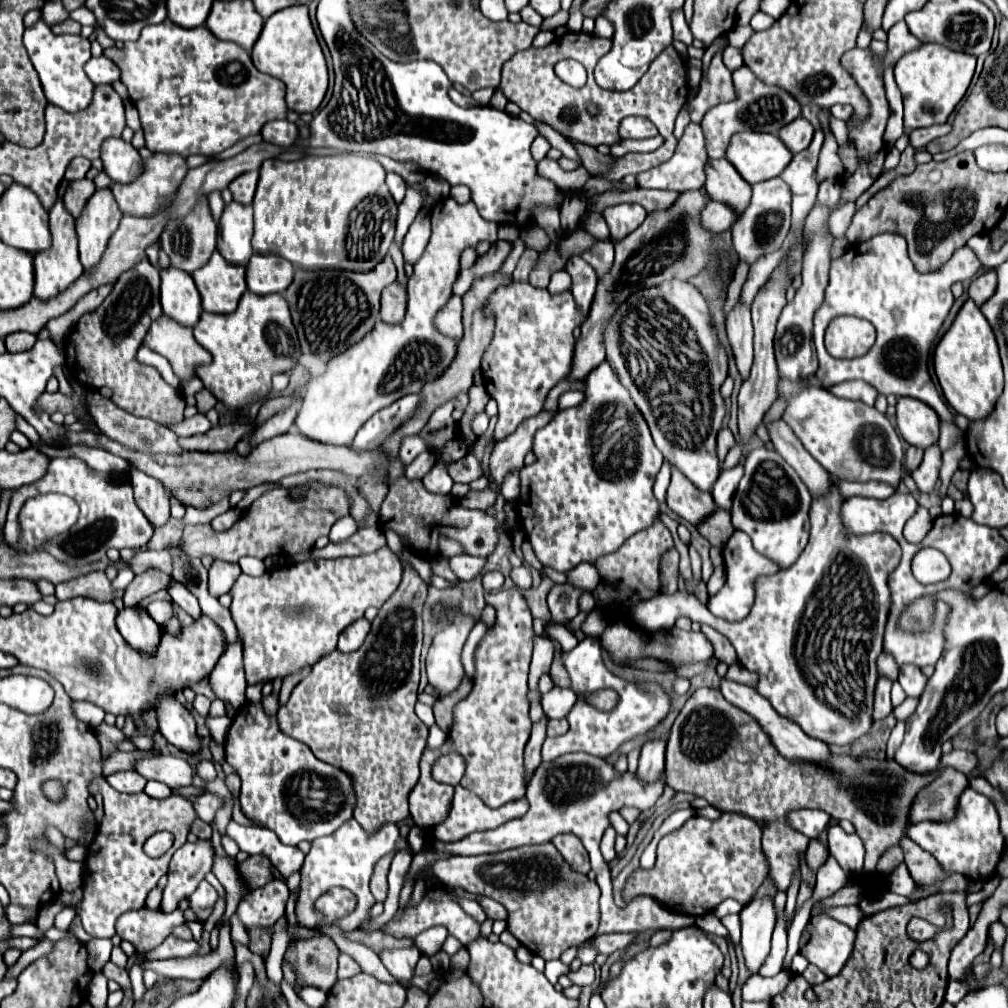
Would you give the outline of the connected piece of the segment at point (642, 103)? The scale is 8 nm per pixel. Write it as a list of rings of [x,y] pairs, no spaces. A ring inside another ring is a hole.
[[[568,32],[568,36],[560,36],[560,40],[554,40],[544,48],[522,50],[514,54],[508,62],[504,62],[500,90],[504,92],[508,102],[518,104],[534,120],[546,122],[562,136],[568,136],[588,146],[600,146],[600,144],[612,146],[620,142],[618,126],[626,116],[648,118],[664,138],[664,143],[657,149],[658,154],[650,154],[650,160],[642,160],[642,170],[630,170],[630,174],[637,175],[668,161],[674,155],[678,143],[672,135],[674,123],[688,96],[686,64],[678,56],[674,46],[668,46],[660,56],[656,56],[656,60],[650,64],[648,72],[640,78],[640,84],[636,84],[636,88],[630,88],[626,92],[610,92],[602,90],[592,76],[596,62],[610,50],[610,46],[612,42],[608,38],[598,38],[586,32]],[[564,58],[574,58],[588,68],[588,82],[584,88],[572,88],[554,74],[554,64]],[[588,102],[596,102],[602,112],[590,118],[586,112]]]

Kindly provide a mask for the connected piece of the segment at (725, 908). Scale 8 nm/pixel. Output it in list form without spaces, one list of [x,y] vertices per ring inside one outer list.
[[[724,900],[724,902],[720,904],[720,908],[714,910],[714,914],[716,914],[718,918],[724,918],[726,914],[738,914],[740,910],[742,910],[742,904],[738,904],[736,900]]]

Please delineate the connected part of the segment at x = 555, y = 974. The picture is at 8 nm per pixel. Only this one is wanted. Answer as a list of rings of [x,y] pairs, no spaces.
[[[560,960],[546,962],[546,970],[544,970],[544,974],[546,974],[546,978],[548,978],[552,984],[556,984],[558,978],[560,978],[562,974],[568,974],[568,972],[570,972],[570,966],[564,964],[564,962],[560,962]]]

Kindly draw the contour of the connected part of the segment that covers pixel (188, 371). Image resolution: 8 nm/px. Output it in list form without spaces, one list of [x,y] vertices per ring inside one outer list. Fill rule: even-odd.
[[[164,314],[152,322],[152,326],[144,338],[144,344],[148,348],[152,348],[154,352],[162,354],[164,358],[168,358],[174,372],[182,380],[192,378],[194,368],[198,364],[208,364],[212,360],[212,356],[206,352],[206,348],[202,348],[194,340],[192,328],[184,328],[182,324],[172,322],[172,318],[168,318]]]

